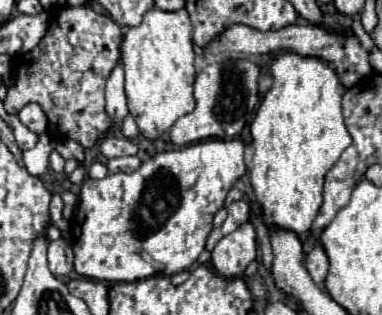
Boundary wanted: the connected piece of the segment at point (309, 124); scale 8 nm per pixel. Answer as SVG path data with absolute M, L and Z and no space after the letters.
M283 51L271 61L271 75L273 87L265 93L249 125L255 149L251 185L265 225L289 229L305 239L323 203L323 177L351 145L341 115L341 97L347 89L329 63L291 51Z

